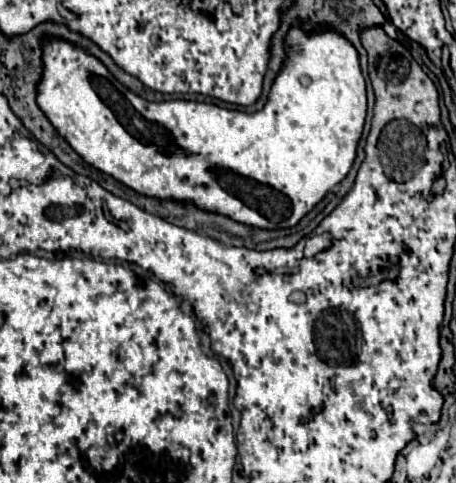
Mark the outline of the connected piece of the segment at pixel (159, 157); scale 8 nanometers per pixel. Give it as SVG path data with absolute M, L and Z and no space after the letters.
M293 28L287 34L285 42L287 42L289 58L287 58L283 70L279 72L279 76L275 78L275 82L271 86L269 102L265 104L263 110L259 110L255 114L245 114L245 112L237 112L237 110L225 110L225 108L219 108L215 104L189 102L189 100L147 102L141 96L137 96L131 90L127 90L117 78L113 78L113 74L95 56L87 54L83 48L71 46L69 42L55 40L55 38L47 38L43 42L45 70L43 70L43 82L39 84L37 102L39 102L39 108L47 114L49 122L55 126L55 130L59 130L59 134L71 144L71 148L87 164L91 164L97 170L113 176L115 180L119 180L121 184L133 188L139 194L145 194L145 196L151 196L151 198L159 198L159 200L175 200L179 204L191 202L199 210L217 212L217 214L233 218L239 224L255 226L255 228L261 228L261 230L293 228L293 226L299 224L299 220L303 216L307 216L331 192L331 188L335 188L349 174L349 170L351 170L351 166L355 162L357 146L359 146L361 132L363 132L363 126L365 126L367 98L365 98L365 80L363 80L363 74L361 74L361 68L359 68L359 54L345 38L339 38L339 34L331 34L331 30L323 30L323 32L317 32L317 34L305 34L299 28Z

